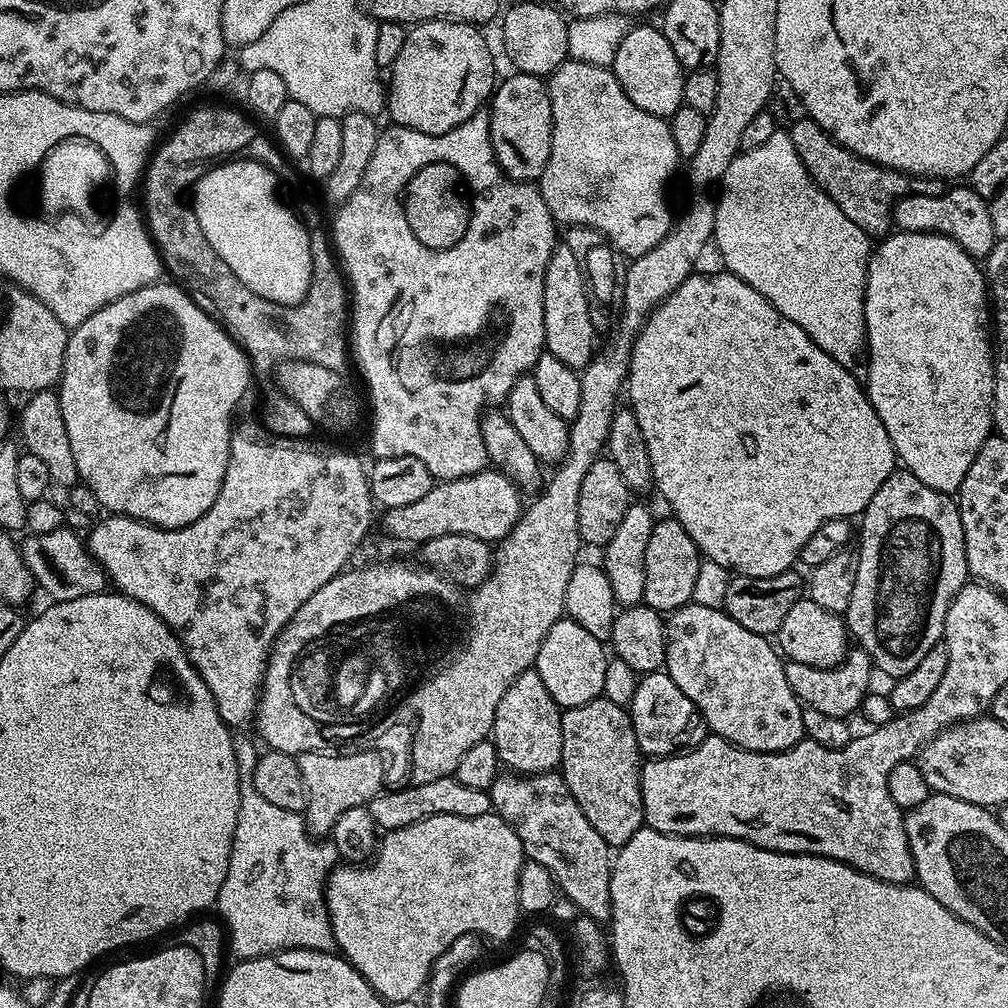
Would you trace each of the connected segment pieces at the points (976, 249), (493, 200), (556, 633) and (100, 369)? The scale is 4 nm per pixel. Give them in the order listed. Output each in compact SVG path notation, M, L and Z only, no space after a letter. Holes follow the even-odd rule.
M971 186L964 188L949 187L942 194L927 196L914 194L904 196L892 207L893 225L901 232L937 232L962 246L966 254L977 258L986 258L996 245L998 237L994 234L994 225L990 222L988 201L983 200Z
M478 111L470 118L466 118L466 122L454 126L454 130L441 136L427 136L399 126L385 127L378 138L378 146L374 146L374 154L362 174L359 186L348 195L348 199L343 204L335 209L336 217L333 218L332 224L330 220L330 236L334 241L334 252L350 285L350 344L354 349L354 360L356 358L360 363L360 372L368 383L368 396L372 399L373 457L381 460L403 456L418 458L418 462L422 462L422 466L426 466L426 470L430 470L433 478L440 482L473 476L489 467L486 442L482 442L480 418L489 406L500 406L507 401L514 382L518 382L520 376L531 373L540 355L546 351L544 346L544 279L546 266L558 243L558 237L556 237L558 225L535 183L509 180L500 171L500 163L496 161L490 138L488 118L487 111ZM434 162L446 162L454 166L460 171L467 191L476 192L476 197L473 195L470 200L466 234L454 246L450 246L443 252L435 252L433 248L427 248L422 246L422 242L418 242L418 238L410 230L410 222L406 222L401 200L404 187L410 182L413 174L422 166Z
M561 618L554 622L554 626L550 626L550 634L542 638L534 670L542 678L546 690L550 690L550 698L554 698L554 702L559 704L561 709L566 709L582 706L604 696L603 683L609 663L610 656L606 651L605 641L594 638L594 634L582 630L578 622Z
M164 283L148 284L144 288L134 290L102 306L97 312L90 314L86 322L71 329L58 395L62 402L66 434L70 437L70 450L74 450L74 462L78 466L80 480L86 486L90 486L90 490L94 490L94 498L98 498L101 509L117 516L129 516L143 524L153 524L159 528L181 528L190 526L190 522L198 522L198 518L202 518L202 514L206 514L206 510L214 506L214 498L218 498L218 490L222 490L234 435L232 418L234 419L242 392L250 384L250 363L243 348L194 303L179 283Z

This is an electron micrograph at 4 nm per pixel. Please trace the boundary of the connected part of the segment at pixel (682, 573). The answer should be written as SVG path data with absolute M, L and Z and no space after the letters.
M674 518L657 519L652 525L650 542L646 542L646 586L643 603L661 614L671 614L683 604L691 601L694 594L694 581L698 579L698 566L701 562L700 551L686 534L686 530Z

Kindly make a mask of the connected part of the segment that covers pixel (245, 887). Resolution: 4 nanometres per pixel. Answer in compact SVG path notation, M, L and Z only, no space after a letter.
M244 730L232 733L234 754L238 758L238 778L241 782L240 805L230 866L226 870L222 890L215 902L215 907L220 908L219 919L230 941L231 955L233 952L240 960L256 960L260 956L268 956L271 952L283 952L286 948L331 952L336 948L336 936L332 932L328 907L324 901L324 884L333 868L337 867L340 855L331 839L317 838L309 832L301 813L281 810L279 806L266 802L262 794L258 794L254 787L254 770L262 752L261 749L256 749L257 741L252 741L248 734Z

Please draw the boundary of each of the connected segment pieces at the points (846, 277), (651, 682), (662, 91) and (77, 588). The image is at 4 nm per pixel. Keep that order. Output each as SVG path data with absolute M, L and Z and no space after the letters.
M777 130L772 137L755 150L743 150L726 166L718 185L720 200L715 201L716 231L714 248L720 251L720 260L727 271L742 282L754 286L794 326L802 326L808 337L830 354L851 376L867 377L868 331L864 325L864 280L868 277L870 237L812 181L802 166L802 158L794 150L787 131Z
M667 671L645 672L637 679L636 689L633 692L630 703L630 715L634 726L634 738L638 738L638 746L645 757L655 758L658 756L674 756L688 751L689 748L696 748L710 734L708 724L702 718L698 706L674 686L674 678L668 676Z
M629 27L626 38L622 38L610 67L618 78L626 98L630 98L630 102L634 102L638 110L670 118L684 104L682 86L686 72L680 67L674 50L670 50L670 42L666 42L664 33L659 27Z
M63 527L50 530L50 534L28 534L25 537L20 540L22 558L26 558L26 566L30 566L30 574L34 574L39 591L52 596L48 598L53 601L86 598L109 587L110 581L104 567L88 553L81 533Z

